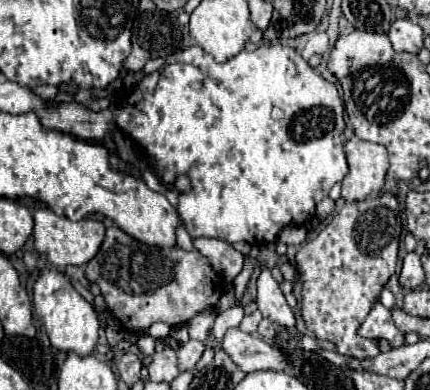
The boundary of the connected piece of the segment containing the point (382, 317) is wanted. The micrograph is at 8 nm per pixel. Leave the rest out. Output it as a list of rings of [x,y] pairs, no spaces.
[[[376,302],[376,306],[368,314],[368,318],[360,324],[358,334],[364,338],[370,338],[370,340],[386,340],[390,344],[390,348],[400,348],[406,344],[404,332],[400,332],[394,326],[390,310],[386,310],[380,302]]]

